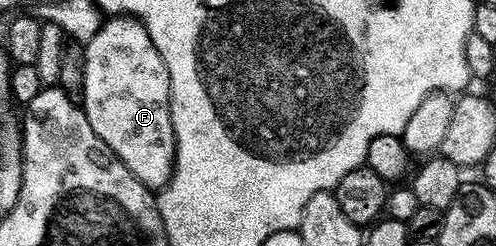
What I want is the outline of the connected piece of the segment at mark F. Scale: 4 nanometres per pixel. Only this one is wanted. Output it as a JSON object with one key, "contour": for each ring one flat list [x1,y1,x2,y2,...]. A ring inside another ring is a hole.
{"contour":[[111,16,103,19,96,38,84,45,86,65,84,66,84,94,80,107,86,113,88,126,100,134,100,138,144,182,151,190,161,190,174,173,174,127,170,113,170,79,160,58,160,50,152,42,148,30,133,16]]}

